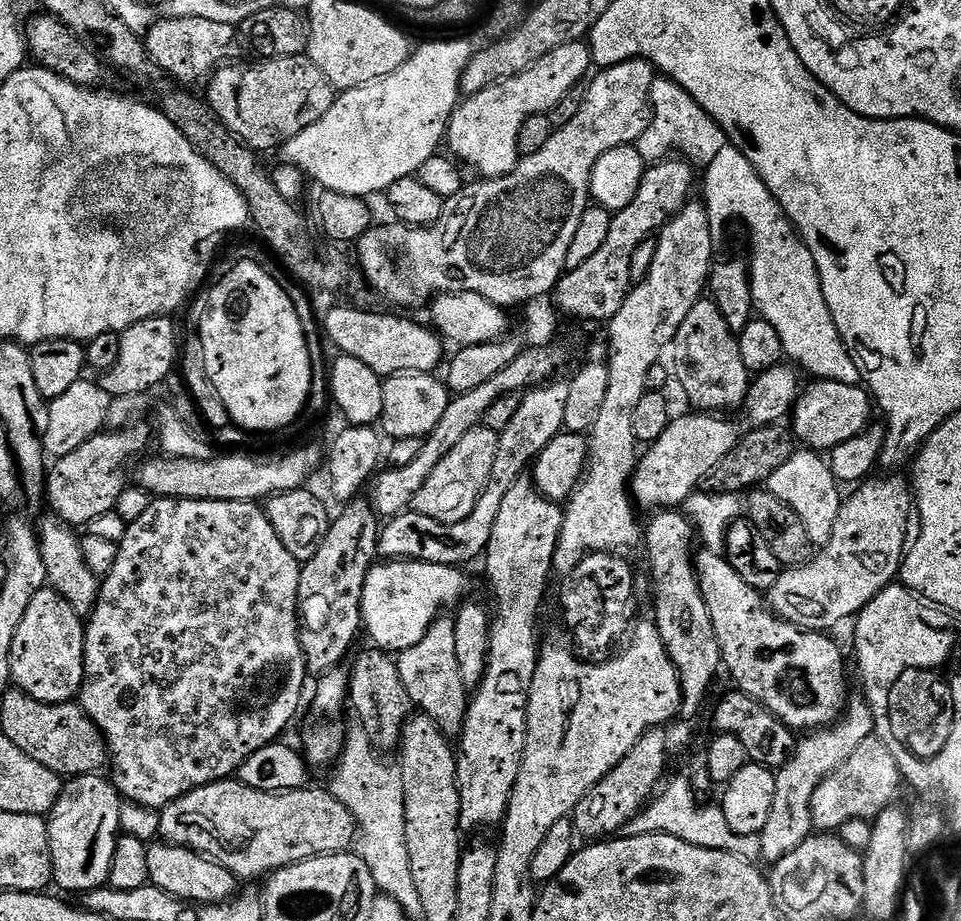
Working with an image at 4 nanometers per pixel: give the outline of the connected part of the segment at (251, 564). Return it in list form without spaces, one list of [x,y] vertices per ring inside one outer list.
[[[156,498],[156,499],[153,499],[153,500],[152,500],[152,501],[151,501],[151,503],[152,503],[152,505],[150,505],[150,506],[149,506],[149,508],[148,508],[148,509],[146,509],[146,510],[145,510],[145,512],[144,512],[144,513],[142,513],[142,514],[141,514],[141,516],[140,516],[140,517],[138,517],[138,518],[137,518],[137,520],[136,520],[136,521],[135,521],[135,520],[134,520],[134,519],[133,519],[133,520],[132,520],[132,521],[131,521],[131,523],[129,523],[129,525],[128,525],[128,529],[127,529],[127,530],[126,530],[126,534],[125,534],[125,535],[124,535],[124,536],[123,536],[123,537],[122,537],[122,539],[121,539],[121,540],[120,540],[120,543],[119,543],[119,546],[120,546],[120,549],[119,549],[119,550],[118,550],[118,558],[114,558],[114,570],[110,570],[110,574],[109,574],[109,575],[108,575],[108,576],[105,576],[105,577],[103,577],[103,580],[102,580],[102,583],[101,583],[101,586],[100,586],[100,593],[99,593],[99,594],[98,594],[98,598],[97,598],[97,599],[96,599],[96,605],[95,605],[95,606],[94,606],[94,607],[92,607],[92,614],[91,614],[91,616],[89,616],[89,617],[87,617],[87,620],[86,620],[86,627],[85,627],[85,629],[84,629],[84,685],[82,685],[82,687],[81,687],[81,688],[80,688],[80,695],[79,695],[79,697],[78,697],[78,703],[79,703],[79,705],[80,705],[80,707],[81,707],[81,708],[83,708],[83,710],[84,710],[84,712],[85,712],[85,713],[86,713],[86,714],[87,714],[87,716],[89,716],[89,717],[90,717],[90,719],[92,719],[92,722],[93,722],[93,724],[94,724],[94,726],[95,726],[95,727],[96,727],[96,729],[97,729],[97,730],[99,730],[99,731],[100,731],[100,735],[101,735],[101,736],[103,736],[103,738],[104,738],[104,745],[105,745],[105,746],[106,746],[106,747],[107,747],[107,748],[108,748],[108,758],[109,758],[109,761],[110,761],[110,769],[111,769],[111,768],[112,768],[112,773],[110,773],[110,779],[111,779],[111,781],[112,781],[112,784],[113,784],[113,785],[114,785],[114,787],[116,787],[116,791],[117,791],[117,792],[119,792],[119,793],[120,793],[120,795],[121,795],[121,797],[123,797],[123,799],[124,799],[124,800],[125,800],[125,801],[127,801],[127,803],[129,803],[129,804],[137,804],[137,805],[138,805],[138,806],[146,806],[146,807],[147,807],[147,808],[155,808],[155,809],[157,809],[157,810],[163,810],[163,809],[165,809],[165,808],[167,808],[167,807],[168,807],[168,805],[169,805],[169,804],[172,804],[172,803],[174,803],[174,802],[175,802],[175,801],[176,801],[176,800],[177,800],[177,799],[178,799],[178,798],[182,798],[182,797],[183,797],[183,796],[185,796],[185,795],[186,795],[186,794],[190,794],[190,793],[191,793],[191,792],[193,792],[193,791],[194,791],[194,790],[198,790],[198,789],[199,789],[199,788],[204,788],[204,787],[206,787],[206,786],[207,786],[207,785],[208,785],[208,784],[217,784],[217,783],[218,783],[218,781],[219,781],[219,780],[227,780],[227,779],[229,779],[229,777],[231,777],[231,776],[232,776],[232,775],[233,775],[233,774],[236,774],[236,773],[239,773],[239,771],[240,771],[240,767],[241,767],[241,766],[242,766],[242,762],[246,762],[246,758],[250,758],[250,754],[254,754],[254,753],[255,753],[255,752],[257,752],[257,751],[258,751],[258,750],[262,750],[262,749],[263,749],[263,748],[265,748],[265,747],[266,747],[266,746],[267,746],[267,745],[268,745],[268,744],[275,744],[275,743],[277,743],[277,741],[279,741],[279,740],[280,740],[280,739],[281,739],[281,737],[283,737],[283,736],[280,736],[280,735],[282,735],[282,734],[283,734],[283,732],[284,732],[284,731],[286,731],[286,730],[287,730],[287,728],[288,728],[288,723],[290,723],[290,722],[291,722],[291,720],[292,720],[292,719],[294,719],[294,718],[295,718],[295,716],[296,716],[296,711],[298,711],[298,710],[299,710],[299,708],[300,708],[300,699],[302,699],[302,698],[303,698],[303,696],[304,696],[304,676],[305,676],[305,677],[306,677],[306,665],[305,665],[305,663],[304,663],[304,651],[303,651],[303,650],[302,650],[302,646],[301,646],[301,645],[300,645],[300,630],[301,630],[301,627],[302,627],[302,625],[301,625],[301,622],[300,622],[300,595],[299,595],[299,594],[298,594],[298,586],[299,586],[299,585],[300,585],[300,570],[301,570],[301,567],[302,567],[302,564],[301,564],[301,561],[298,561],[298,560],[296,560],[296,559],[295,559],[295,558],[294,558],[294,554],[290,554],[290,550],[286,550],[286,546],[282,546],[282,538],[278,538],[278,534],[274,534],[274,526],[270,526],[270,518],[269,518],[269,517],[268,517],[268,514],[267,514],[267,511],[265,511],[265,509],[264,509],[264,508],[263,508],[263,507],[261,507],[261,505],[260,505],[260,504],[259,504],[259,503],[256,503],[256,502],[253,502],[253,501],[251,501],[251,500],[178,500],[178,499],[175,499],[175,498]]]

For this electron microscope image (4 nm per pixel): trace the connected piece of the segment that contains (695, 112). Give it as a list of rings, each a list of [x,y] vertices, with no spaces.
[[[658,78],[652,84],[652,121],[650,126],[646,126],[642,138],[636,140],[635,147],[644,159],[645,165],[659,164],[661,160],[677,156],[703,170],[710,166],[710,162],[714,162],[714,157],[721,150],[729,147],[729,142],[728,136],[720,129],[718,122],[714,122],[714,118],[710,118],[706,110],[702,110],[702,106],[698,106],[698,102],[694,102],[694,98],[686,94],[686,90],[682,90],[682,86],[678,86],[670,79]]]

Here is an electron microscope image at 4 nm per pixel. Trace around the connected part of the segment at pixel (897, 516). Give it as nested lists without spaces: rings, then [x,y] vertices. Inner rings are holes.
[[[900,474],[890,477],[870,478],[863,481],[853,492],[843,499],[838,517],[834,522],[834,533],[828,543],[824,544],[808,561],[807,565],[783,569],[776,584],[768,591],[769,609],[781,620],[785,620],[804,631],[828,632],[844,620],[853,619],[871,602],[874,597],[893,583],[904,563],[908,541],[909,510],[914,500],[909,481]]]

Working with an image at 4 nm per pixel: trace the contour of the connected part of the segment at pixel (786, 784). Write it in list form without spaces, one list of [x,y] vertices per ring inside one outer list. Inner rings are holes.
[[[853,699],[847,705],[846,711],[835,724],[827,730],[816,730],[805,735],[796,745],[796,752],[776,772],[774,786],[774,807],[770,809],[770,818],[761,830],[759,838],[762,842],[761,857],[768,862],[780,860],[790,850],[798,850],[807,836],[813,835],[810,802],[814,798],[814,790],[830,774],[834,774],[862,746],[862,742],[873,739],[874,718],[863,699]]]

